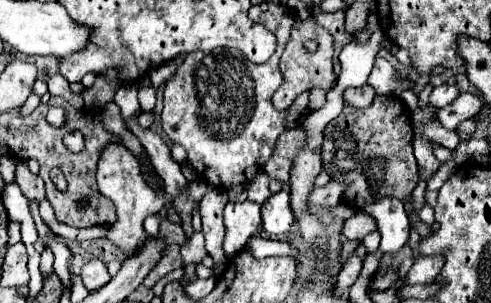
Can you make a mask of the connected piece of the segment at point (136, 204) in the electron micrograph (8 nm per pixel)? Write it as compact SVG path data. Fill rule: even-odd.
M114 143L112 147L104 149L104 155L98 163L96 181L98 181L100 193L106 195L116 205L116 213L118 213L118 221L116 221L116 225L110 227L106 239L110 239L114 245L124 249L126 255L136 253L136 249L140 249L140 245L146 241L146 231L142 227L144 219L148 215L156 215L164 207L164 201L172 199L171 196L168 194L164 197L156 195L146 185L146 181L140 175L140 167L138 167L136 157L122 143Z

